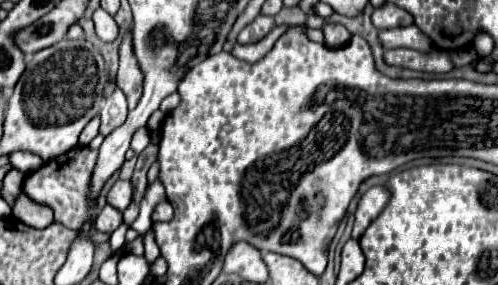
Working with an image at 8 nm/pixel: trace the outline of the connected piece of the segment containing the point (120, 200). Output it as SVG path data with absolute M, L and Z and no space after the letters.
M116 180L110 188L110 192L106 194L106 204L124 212L130 204L130 198L132 198L132 184L126 180Z

